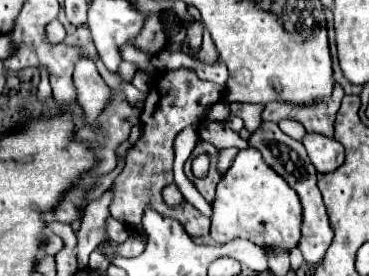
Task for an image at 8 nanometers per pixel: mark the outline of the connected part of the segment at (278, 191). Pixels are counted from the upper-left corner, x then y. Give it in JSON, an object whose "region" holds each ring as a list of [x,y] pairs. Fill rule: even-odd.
{"region":[[[241,150],[233,166],[221,176],[217,184],[217,196],[213,200],[211,238],[225,244],[233,238],[245,238],[261,248],[273,248],[277,252],[291,250],[301,236],[301,204],[299,196],[289,184],[261,158],[259,150]]]}

